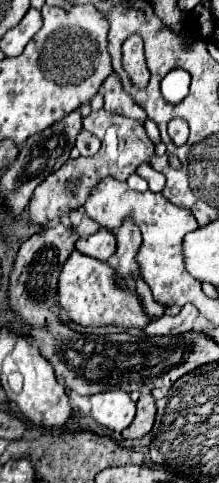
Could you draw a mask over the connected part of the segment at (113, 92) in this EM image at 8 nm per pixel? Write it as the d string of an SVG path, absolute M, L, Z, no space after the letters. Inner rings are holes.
M111 74L105 82L103 82L103 98L105 98L105 110L113 112L113 114L121 114L127 118L133 118L137 122L145 122L147 114L135 104L131 102L131 96L121 88L121 82L115 74Z

